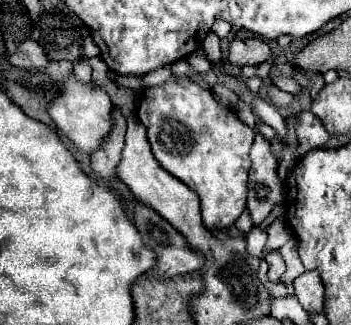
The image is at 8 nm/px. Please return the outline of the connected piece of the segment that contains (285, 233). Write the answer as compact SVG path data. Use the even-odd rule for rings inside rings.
M275 220L269 228L267 228L267 234L269 234L269 238L267 238L267 242L263 249L263 256L267 252L271 252L273 250L278 250L281 248L288 240L291 240L291 230L285 226L286 223L284 220Z

